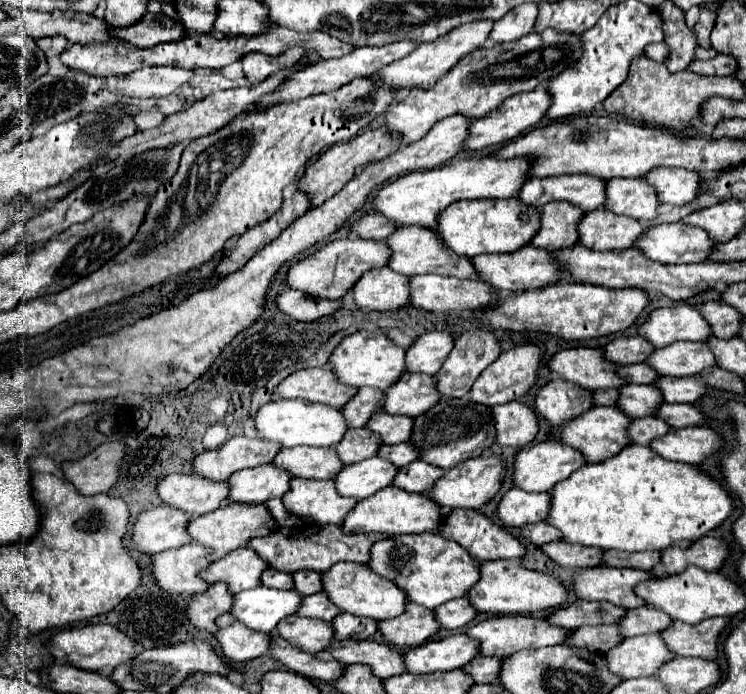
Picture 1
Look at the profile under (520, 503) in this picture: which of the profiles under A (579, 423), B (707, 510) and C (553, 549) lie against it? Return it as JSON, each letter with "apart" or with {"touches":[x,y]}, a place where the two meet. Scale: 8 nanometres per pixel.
{"A":"apart","B":{"touches":[549,506]},"C":"apart"}

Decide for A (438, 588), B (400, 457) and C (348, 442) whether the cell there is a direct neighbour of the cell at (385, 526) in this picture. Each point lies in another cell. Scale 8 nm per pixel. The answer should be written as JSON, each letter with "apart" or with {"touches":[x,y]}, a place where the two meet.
{"A":{"touches":[411,533]},"B":"apart","C":"apart"}

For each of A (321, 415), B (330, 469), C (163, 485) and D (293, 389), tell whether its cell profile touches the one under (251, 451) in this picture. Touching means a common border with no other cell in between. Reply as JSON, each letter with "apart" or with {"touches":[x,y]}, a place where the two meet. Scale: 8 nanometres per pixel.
{"A":{"touches":[269,441]},"B":{"touches":[275,454]},"C":{"touches":[208,479]},"D":"apart"}

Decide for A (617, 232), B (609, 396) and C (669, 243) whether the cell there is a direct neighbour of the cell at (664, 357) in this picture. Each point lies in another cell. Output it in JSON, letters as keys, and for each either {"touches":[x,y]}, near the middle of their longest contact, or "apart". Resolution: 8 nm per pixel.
{"A":"apart","B":"apart","C":"apart"}

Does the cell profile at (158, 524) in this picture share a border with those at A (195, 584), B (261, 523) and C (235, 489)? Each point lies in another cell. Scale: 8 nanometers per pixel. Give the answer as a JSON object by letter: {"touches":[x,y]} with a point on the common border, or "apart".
{"A":{"touches":[171,547]},"B":{"touches":[185,531]},"C":"apart"}

